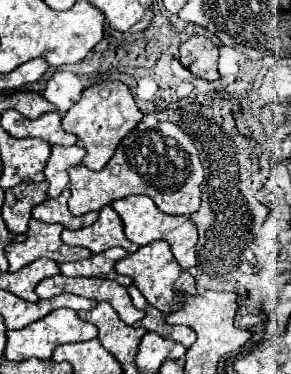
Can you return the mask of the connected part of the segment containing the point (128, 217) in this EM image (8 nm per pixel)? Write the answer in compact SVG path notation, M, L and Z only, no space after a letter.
M128 195L124 199L116 199L112 203L112 209L120 215L122 223L124 223L124 233L126 237L136 243L136 245L148 245L152 241L168 241L172 247L172 255L178 261L178 265L182 269L190 269L196 265L196 241L198 241L198 233L196 233L196 225L188 219L188 217L180 217L180 215L168 215L162 213L154 201L146 195Z

